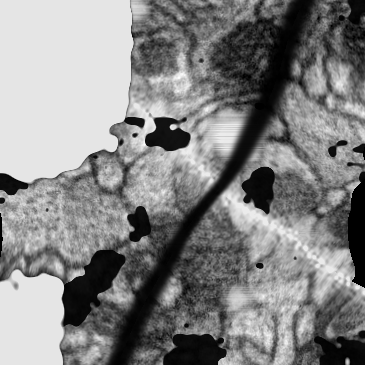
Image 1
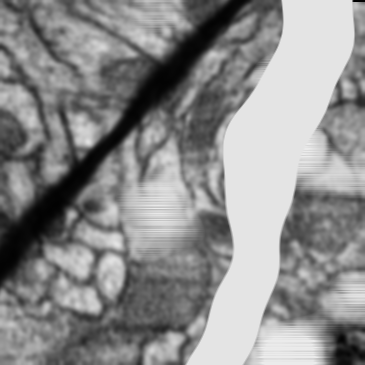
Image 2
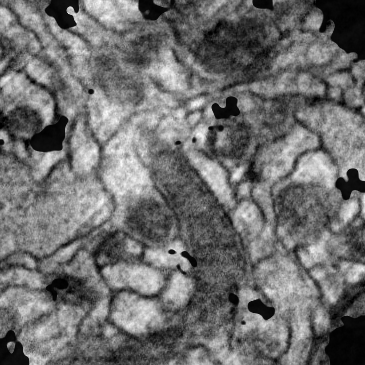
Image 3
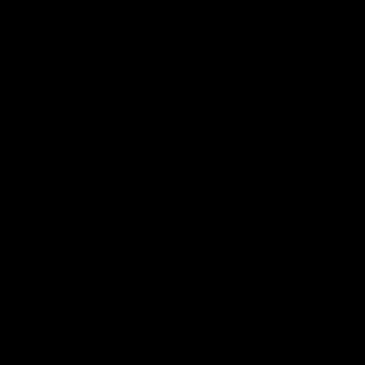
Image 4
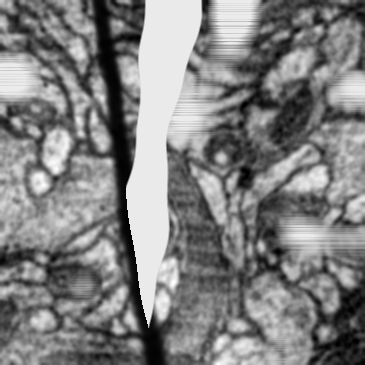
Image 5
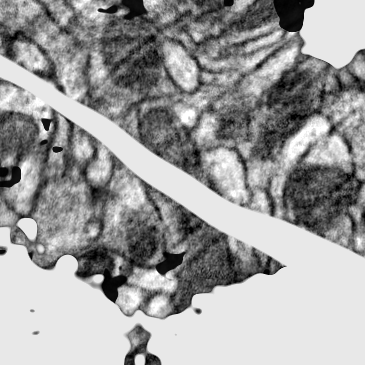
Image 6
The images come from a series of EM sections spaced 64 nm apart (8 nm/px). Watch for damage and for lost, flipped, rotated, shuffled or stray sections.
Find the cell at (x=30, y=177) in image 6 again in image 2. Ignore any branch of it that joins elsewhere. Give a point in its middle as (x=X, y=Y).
(x=18, y=179)

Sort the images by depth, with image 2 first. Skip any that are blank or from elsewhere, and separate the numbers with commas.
2, 6, 5, 3, 1

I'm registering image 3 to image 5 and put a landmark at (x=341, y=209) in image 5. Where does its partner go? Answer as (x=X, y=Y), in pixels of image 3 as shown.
(x=358, y=204)

